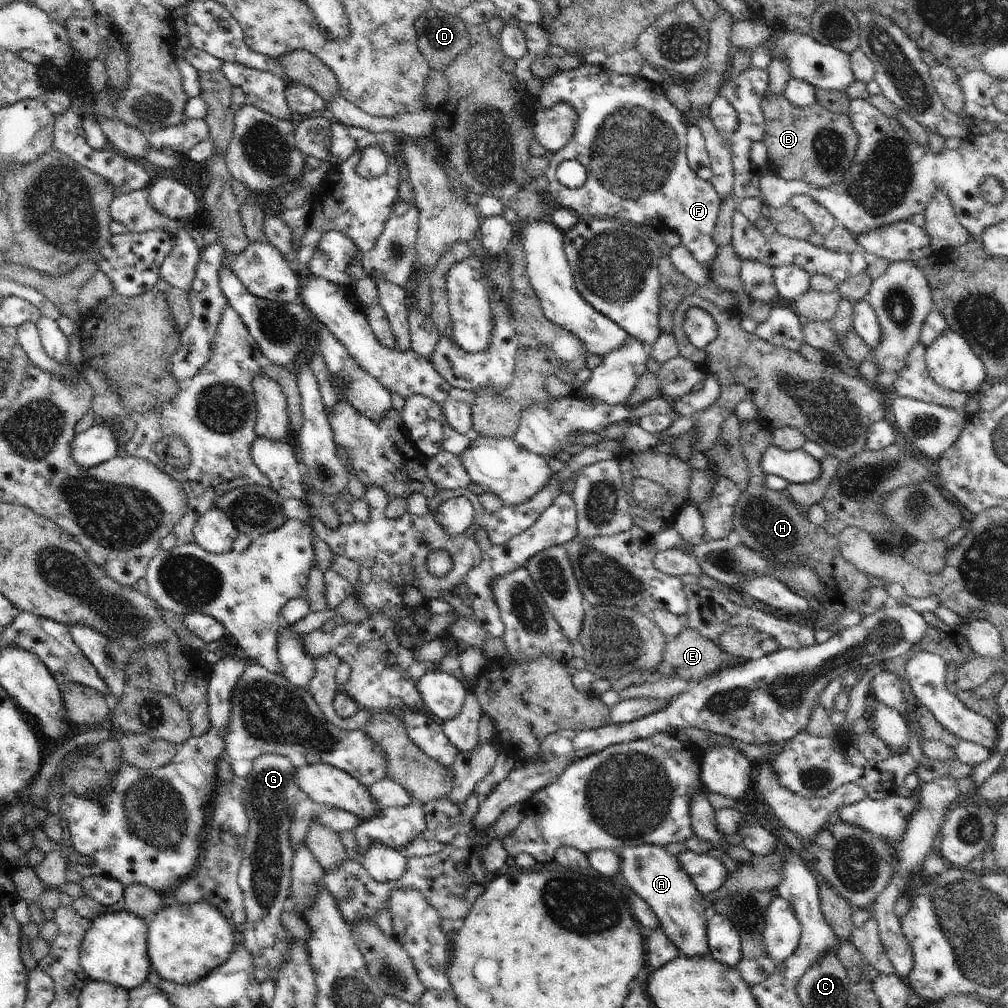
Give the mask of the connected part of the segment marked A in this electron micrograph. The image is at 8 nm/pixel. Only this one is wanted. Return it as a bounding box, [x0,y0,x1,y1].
[619,844,711,958]

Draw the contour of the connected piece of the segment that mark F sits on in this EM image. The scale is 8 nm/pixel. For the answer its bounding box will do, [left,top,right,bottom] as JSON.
[537,64,721,268]

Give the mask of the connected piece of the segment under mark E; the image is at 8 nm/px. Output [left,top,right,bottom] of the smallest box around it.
[657,629,726,680]

